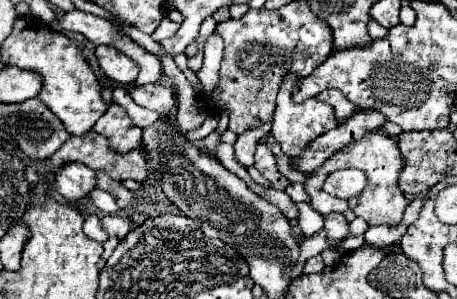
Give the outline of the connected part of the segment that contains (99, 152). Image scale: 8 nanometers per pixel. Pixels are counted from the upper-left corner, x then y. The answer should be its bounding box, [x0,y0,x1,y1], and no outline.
[46,130,148,182]

